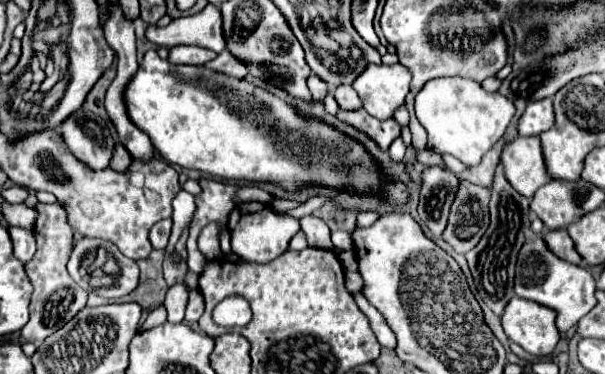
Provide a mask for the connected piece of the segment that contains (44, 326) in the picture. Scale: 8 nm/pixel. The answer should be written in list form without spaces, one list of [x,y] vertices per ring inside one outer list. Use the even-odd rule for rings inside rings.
[[[37,204],[39,218],[35,222],[33,234],[37,240],[35,256],[25,264],[25,272],[33,284],[33,298],[31,298],[31,318],[21,328],[21,336],[31,342],[43,342],[47,336],[63,328],[79,310],[87,304],[87,292],[67,274],[67,260],[73,252],[73,228],[67,222],[67,212],[59,204]]]

